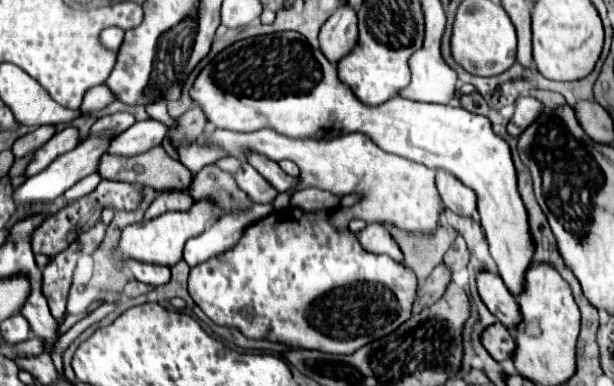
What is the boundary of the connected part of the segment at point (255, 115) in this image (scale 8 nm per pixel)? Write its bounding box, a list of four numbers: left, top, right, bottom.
[191,31,535,295]

